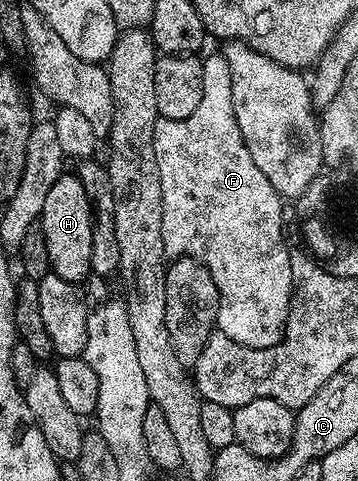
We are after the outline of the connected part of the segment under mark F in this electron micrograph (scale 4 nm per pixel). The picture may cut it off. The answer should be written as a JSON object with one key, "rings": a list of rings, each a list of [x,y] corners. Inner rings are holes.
{"rings":[[[225,54],[202,59],[204,97],[196,113],[183,119],[159,118],[154,126],[156,169],[160,173],[162,194],[162,249],[167,256],[198,259],[212,273],[218,290],[217,330],[242,347],[264,349],[276,345],[286,329],[294,278],[290,268],[291,248],[282,236],[283,196],[272,189],[272,181],[256,169],[248,153],[232,105],[232,73],[228,73]]]}

